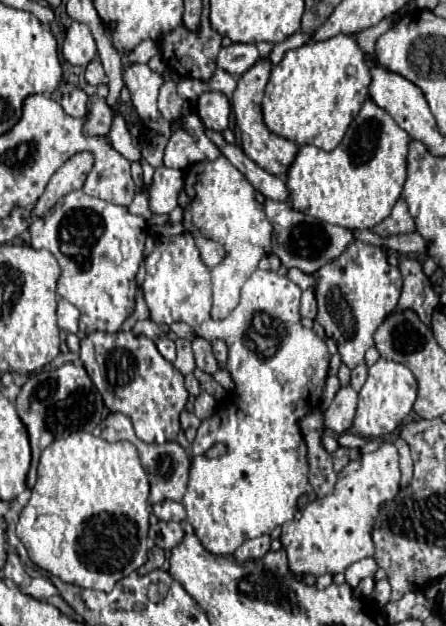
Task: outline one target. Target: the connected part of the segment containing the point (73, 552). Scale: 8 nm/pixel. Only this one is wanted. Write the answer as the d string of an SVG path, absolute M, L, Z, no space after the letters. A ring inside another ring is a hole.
M75 431L65 439L53 441L43 453L37 469L37 483L31 489L31 499L21 511L17 537L27 547L29 559L59 577L65 583L95 591L111 591L113 585L139 569L147 561L147 529L149 529L149 481L139 463L137 449L129 441L107 443L87 431Z

